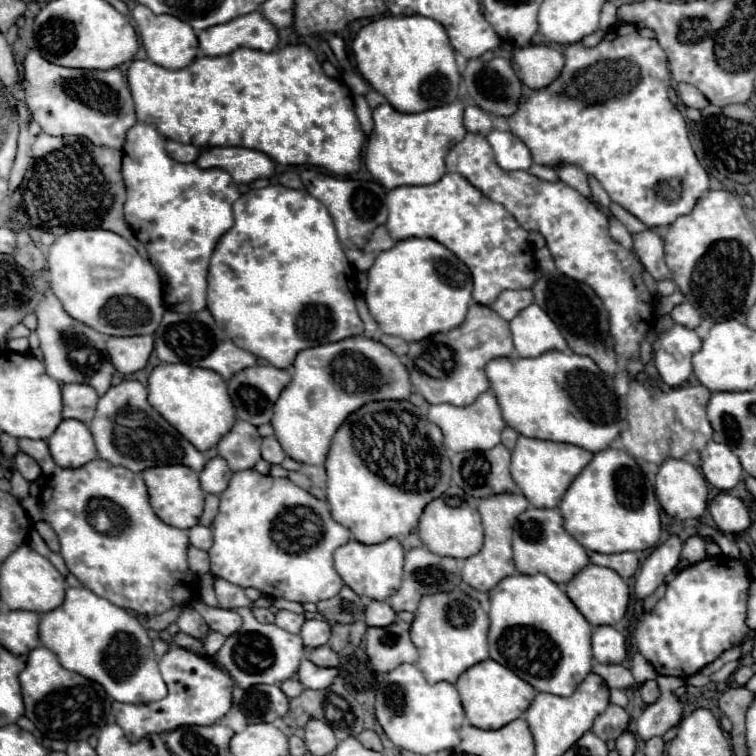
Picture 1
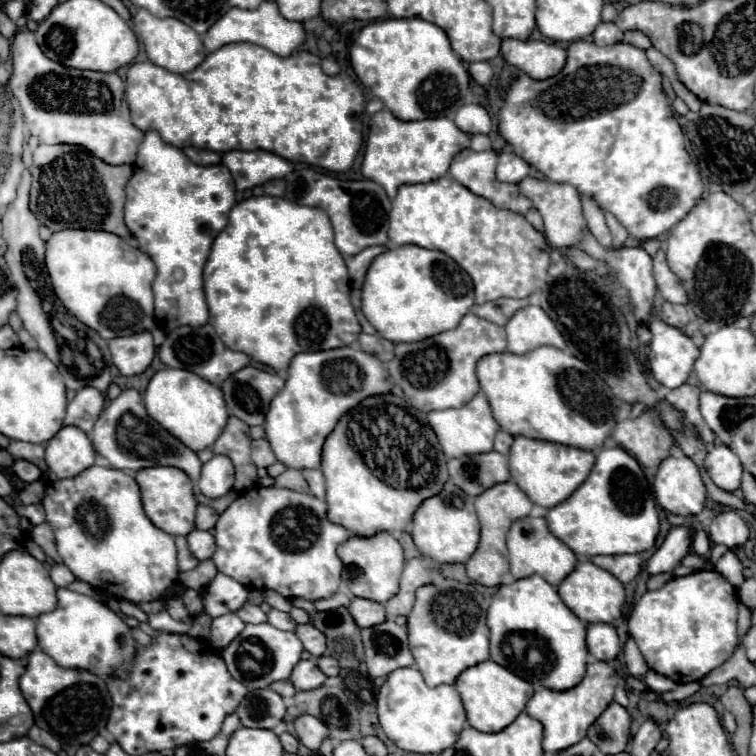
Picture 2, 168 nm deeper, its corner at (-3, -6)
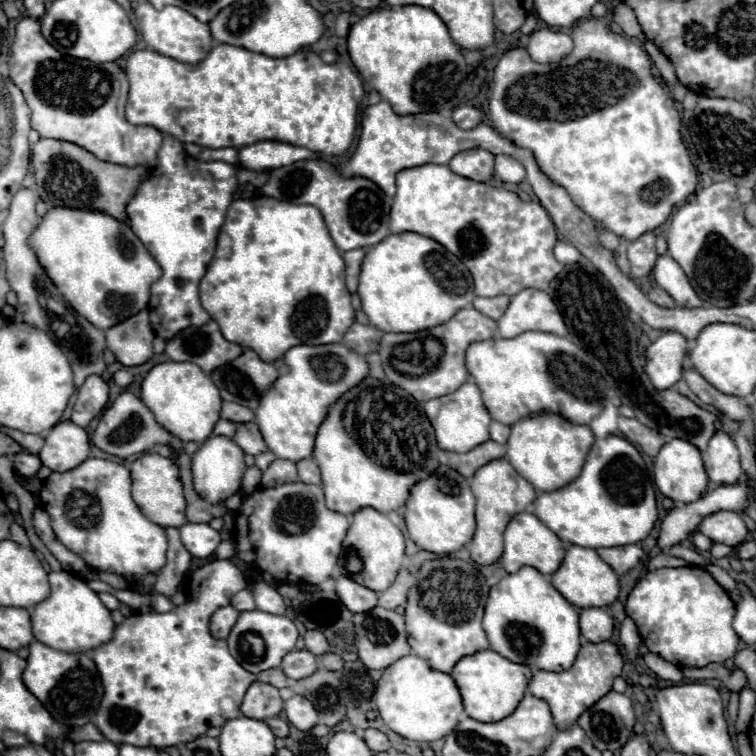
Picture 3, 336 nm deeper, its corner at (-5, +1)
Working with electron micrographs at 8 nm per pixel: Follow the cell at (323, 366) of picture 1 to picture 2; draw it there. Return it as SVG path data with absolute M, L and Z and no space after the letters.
M338 347L330 351L314 351L314 353L298 353L286 375L286 387L272 399L270 411L266 413L266 439L272 445L272 451L276 453L278 461L284 463L290 469L320 469L322 463L322 443L326 441L326 435L334 431L338 419L354 407L354 403L360 403L362 399L370 395L384 395L386 391L392 391L392 381L382 365L380 359L374 355L358 349L358 347Z

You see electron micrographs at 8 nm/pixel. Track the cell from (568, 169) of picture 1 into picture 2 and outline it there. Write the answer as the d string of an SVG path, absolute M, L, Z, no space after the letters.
M582 197L582 213L584 213L588 229L596 237L596 241L602 247L612 247L612 237L610 237L610 231L608 231L606 221L604 221L604 213L600 211L598 203L594 203L588 197Z

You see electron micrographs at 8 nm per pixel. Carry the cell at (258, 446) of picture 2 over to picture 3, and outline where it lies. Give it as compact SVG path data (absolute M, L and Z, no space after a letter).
M244 422L244 424L238 424L236 426L236 434L234 434L234 440L236 444L246 452L246 454L262 454L266 448L264 444L264 438L260 436L260 430L254 422Z

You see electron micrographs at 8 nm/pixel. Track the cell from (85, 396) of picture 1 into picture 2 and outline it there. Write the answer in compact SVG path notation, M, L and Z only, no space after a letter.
M82 387L76 397L68 403L64 425L76 425L90 433L100 415L100 391L94 387Z

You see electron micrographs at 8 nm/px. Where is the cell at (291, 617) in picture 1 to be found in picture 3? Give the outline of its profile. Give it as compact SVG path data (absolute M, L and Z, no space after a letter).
M256 582L256 586L252 588L252 596L254 596L256 608L262 612L270 612L270 614L284 614L286 612L286 604L284 604L282 596L266 582Z

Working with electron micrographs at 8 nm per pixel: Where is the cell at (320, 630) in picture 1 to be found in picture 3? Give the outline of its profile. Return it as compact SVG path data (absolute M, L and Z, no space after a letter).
M308 630L304 634L304 642L306 642L306 650L310 650L316 656L322 656L328 652L328 642L326 642L326 636L322 632Z

